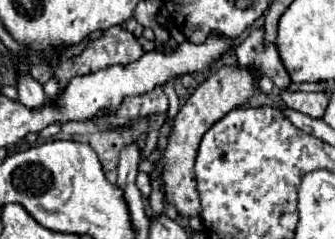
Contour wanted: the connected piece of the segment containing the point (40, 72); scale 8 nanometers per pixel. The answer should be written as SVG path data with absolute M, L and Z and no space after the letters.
M111 27L111 29L107 29L107 31L99 33L99 35L95 35L93 39L89 39L87 45L85 45L85 51L83 51L81 55L77 55L77 57L73 57L73 59L69 59L69 61L59 63L59 67L53 69L53 67L49 67L49 65L29 65L29 69L31 69L31 75L33 75L39 83L47 83L53 75L57 75L59 85L63 87L63 85L67 85L67 81L69 81L71 77L75 77L75 75L95 73L95 71L105 69L105 67L111 67L111 65L115 65L115 63L131 63L131 61L139 59L141 55L143 55L143 49L141 49L139 41L137 41L129 31L125 31L123 27Z

